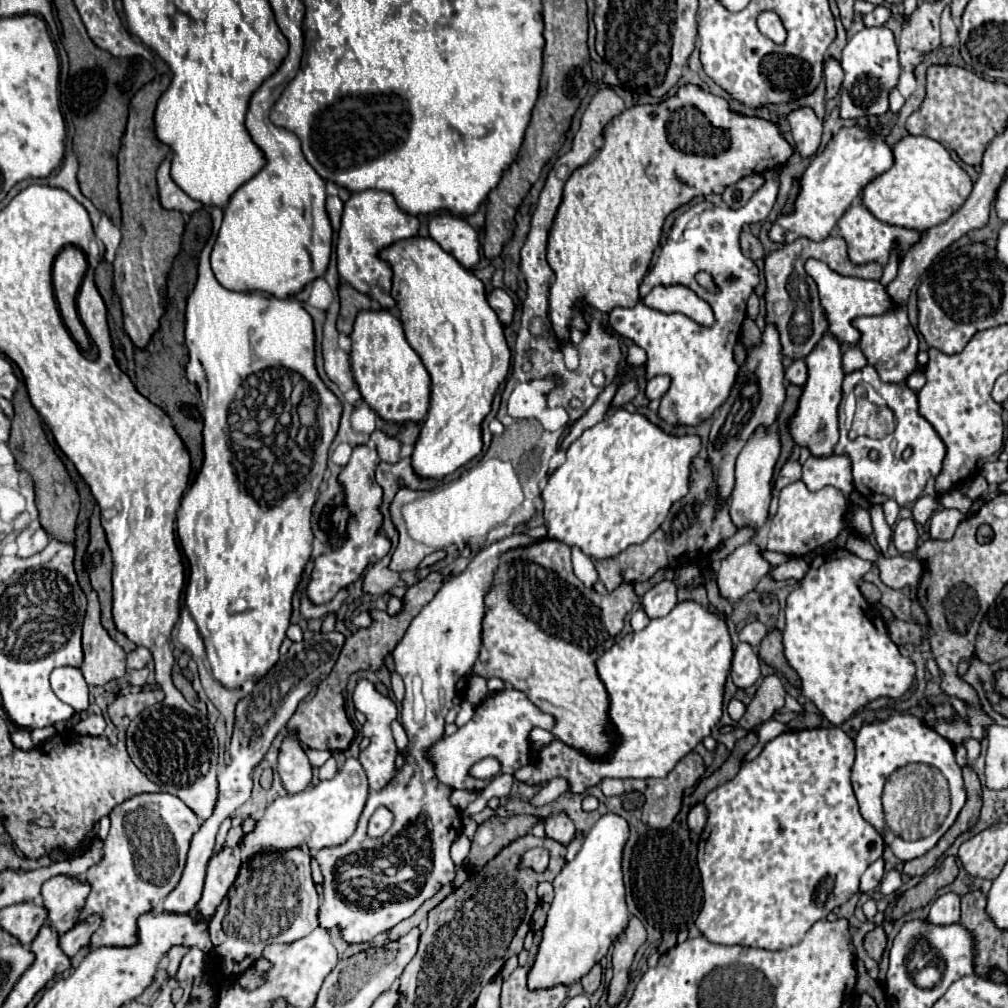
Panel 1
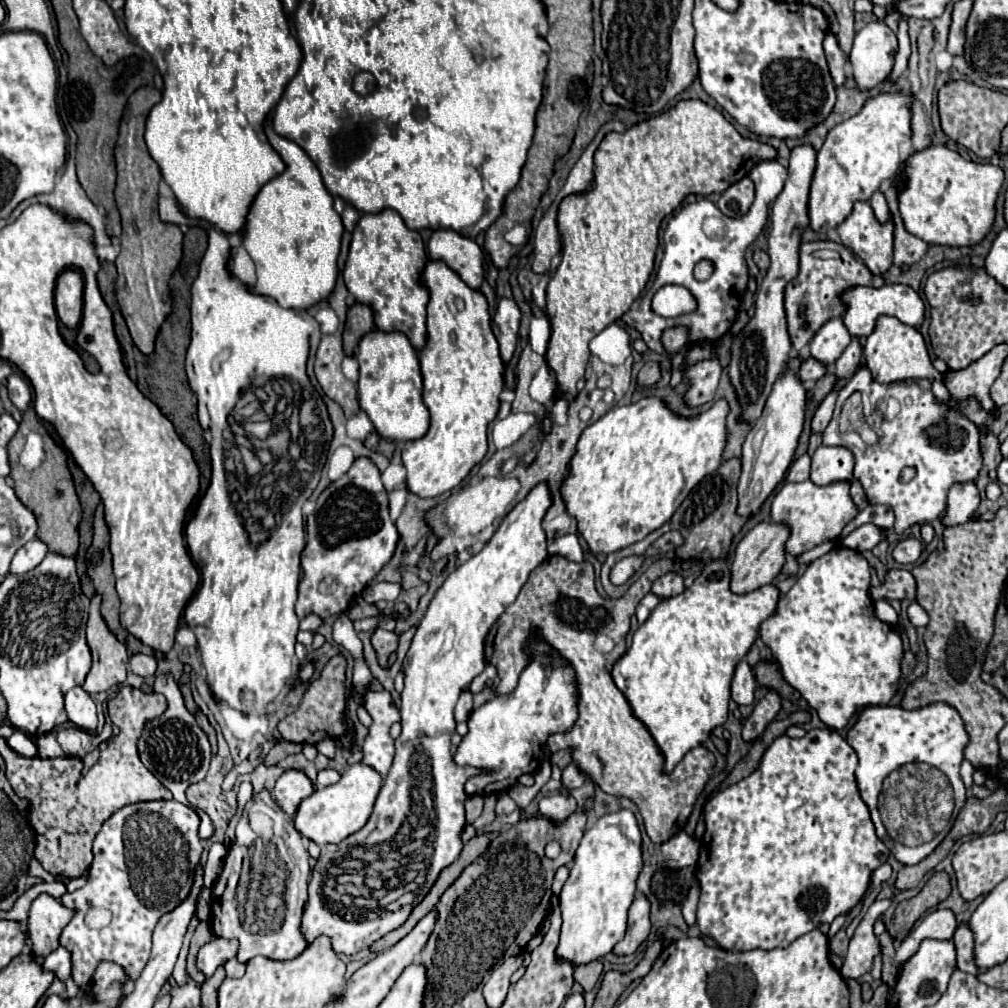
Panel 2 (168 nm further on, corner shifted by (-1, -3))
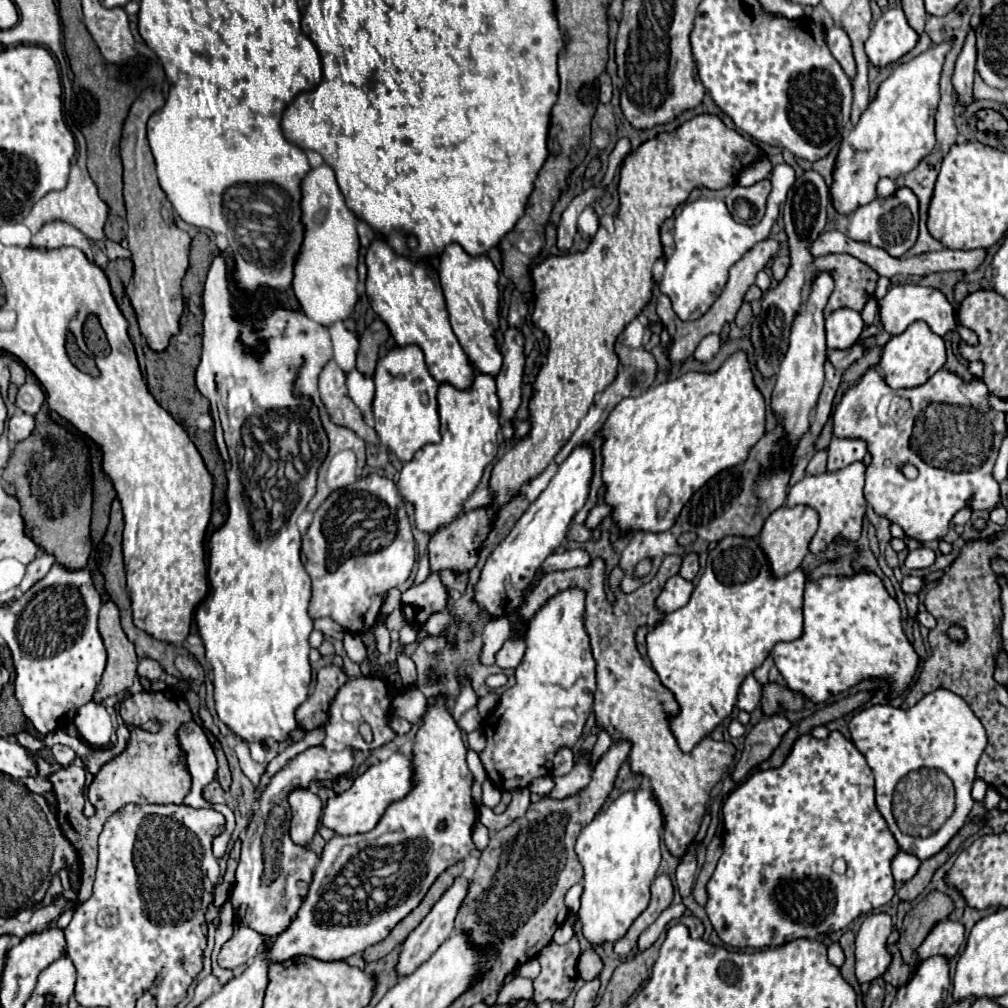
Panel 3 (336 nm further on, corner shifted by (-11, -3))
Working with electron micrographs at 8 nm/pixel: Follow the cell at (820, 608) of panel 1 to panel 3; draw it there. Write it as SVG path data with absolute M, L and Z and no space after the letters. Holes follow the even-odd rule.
M858 571L852 577L826 575L806 583L804 631L794 641L776 643L772 649L772 657L786 685L794 691L800 691L804 697L808 697L814 703L824 703L828 697L854 687L862 679L886 681L890 685L888 699L894 699L910 685L918 667L918 655L902 631L900 607L888 595L882 579L872 571Z

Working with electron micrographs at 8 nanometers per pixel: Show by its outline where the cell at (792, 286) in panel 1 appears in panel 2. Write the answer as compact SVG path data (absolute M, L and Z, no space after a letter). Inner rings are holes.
M814 241L802 243L800 253L800 273L790 285L786 285L786 317L788 317L788 333L796 351L810 343L814 333L832 317L842 317L846 311L846 303L840 299L848 289L864 285L864 287L882 287L884 281L880 275L874 275L862 261L854 257L854 253L836 241ZM830 249L836 251L836 259L820 259L814 257L814 251Z

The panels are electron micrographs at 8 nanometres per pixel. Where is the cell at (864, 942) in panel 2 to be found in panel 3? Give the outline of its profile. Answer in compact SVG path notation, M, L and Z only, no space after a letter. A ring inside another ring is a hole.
M888 913L868 915L856 935L856 977L860 983L872 983L882 977L892 963L886 939L892 931Z

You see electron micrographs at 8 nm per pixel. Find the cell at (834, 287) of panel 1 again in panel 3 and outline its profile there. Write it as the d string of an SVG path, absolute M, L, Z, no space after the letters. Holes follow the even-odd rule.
M894 285L888 289L888 293L878 299L878 311L880 311L880 323L886 333L898 335L902 333L910 323L914 321L924 321L936 335L944 335L946 331L956 327L954 319L954 309L948 303L948 299L932 287L922 287L922 285Z

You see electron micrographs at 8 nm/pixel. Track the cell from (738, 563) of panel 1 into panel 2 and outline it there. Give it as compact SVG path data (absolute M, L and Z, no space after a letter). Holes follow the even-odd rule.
M762 521L754 529L750 529L742 541L736 547L734 559L732 559L732 589L736 593L750 593L762 585L768 585L774 581L774 577L782 571L786 561L786 541L790 537L790 527L784 523L774 521Z

